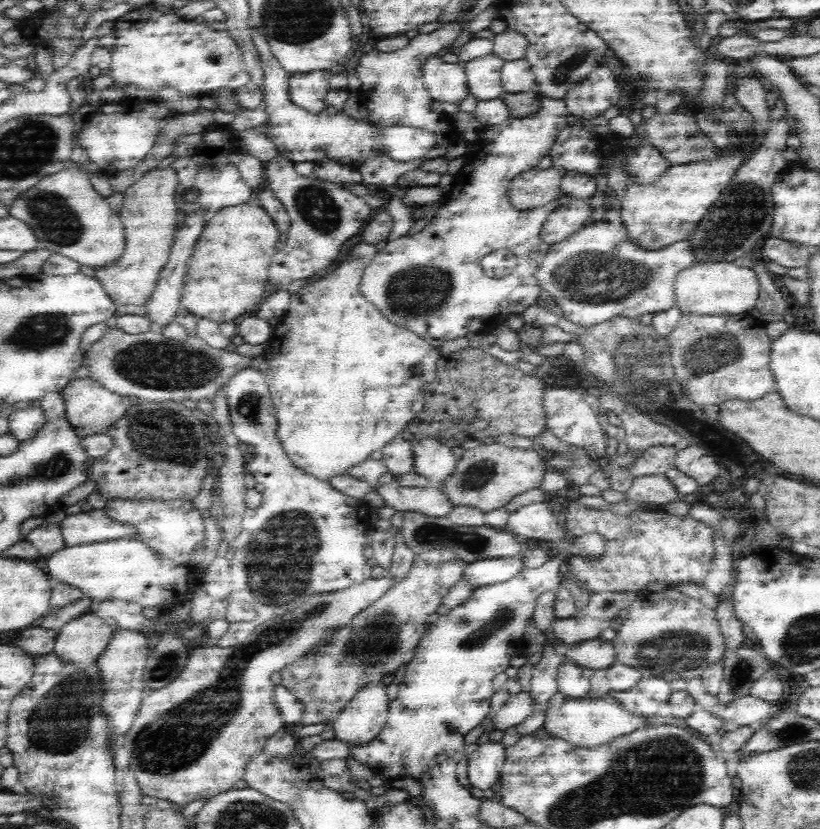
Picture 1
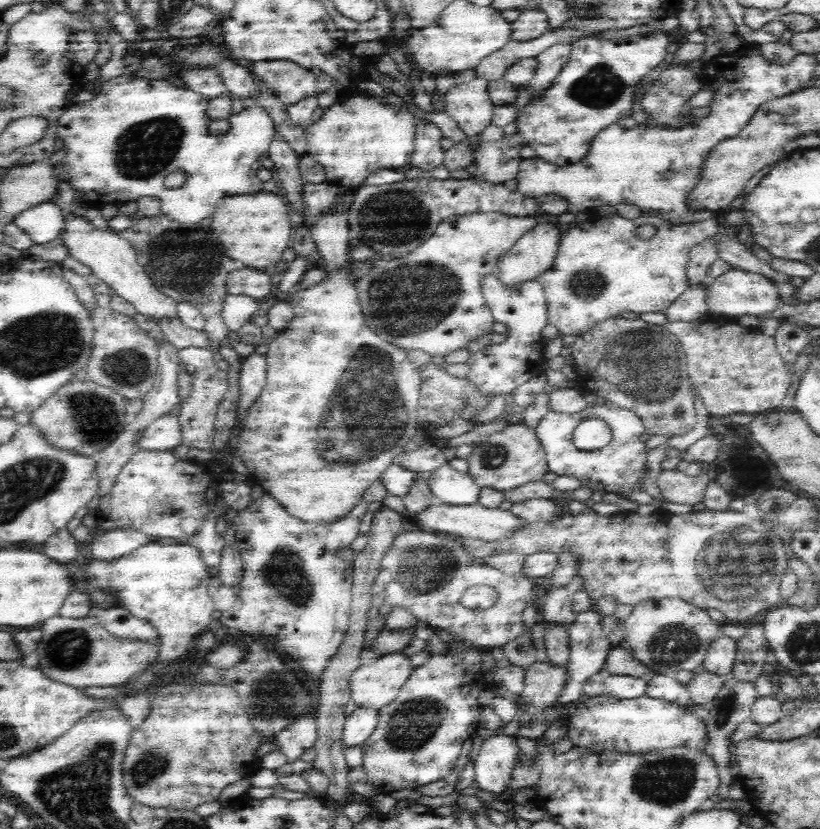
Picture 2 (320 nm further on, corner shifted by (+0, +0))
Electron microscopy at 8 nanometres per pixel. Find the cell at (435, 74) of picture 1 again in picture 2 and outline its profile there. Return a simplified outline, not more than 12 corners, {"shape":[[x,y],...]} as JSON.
{"shape":[[489,80],[455,85],[440,105],[476,146],[493,124]]}

